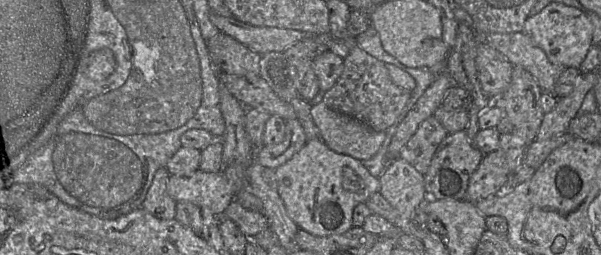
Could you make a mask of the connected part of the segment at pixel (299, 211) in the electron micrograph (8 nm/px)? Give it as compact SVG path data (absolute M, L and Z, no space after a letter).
M321 138L307 141L275 172L287 214L300 229L316 236L343 234L352 228L354 208L381 187L379 177L371 175L362 161L331 150Z

